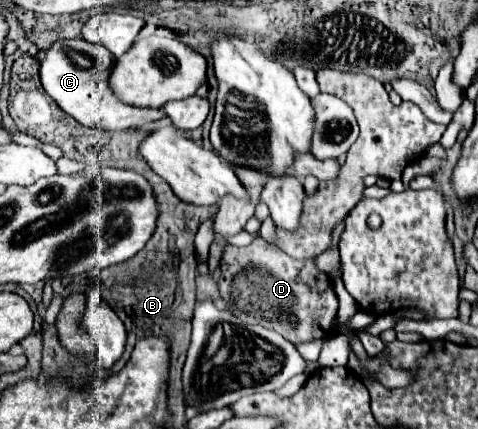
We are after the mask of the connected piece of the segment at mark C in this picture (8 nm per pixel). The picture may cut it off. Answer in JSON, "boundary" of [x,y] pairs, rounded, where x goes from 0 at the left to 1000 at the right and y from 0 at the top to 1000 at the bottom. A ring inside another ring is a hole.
{"boundary":[[[174,89],[165,93],[119,93],[103,117],[98,131],[86,140],[86,196],[94,214],[119,238],[119,247],[153,270],[165,289],[215,303],[266,303],[266,298],[295,298],[303,284],[320,284],[345,270],[341,252],[287,252],[253,238],[228,200],[228,172],[236,163],[241,131],[224,121],[224,112],[207,103],[190,103]]]}

